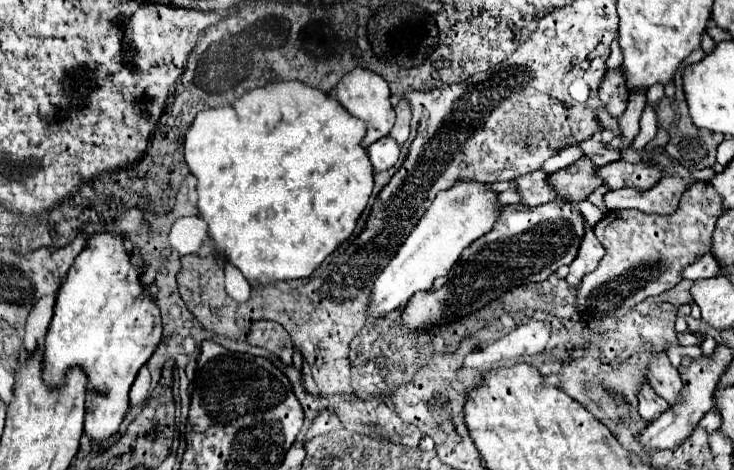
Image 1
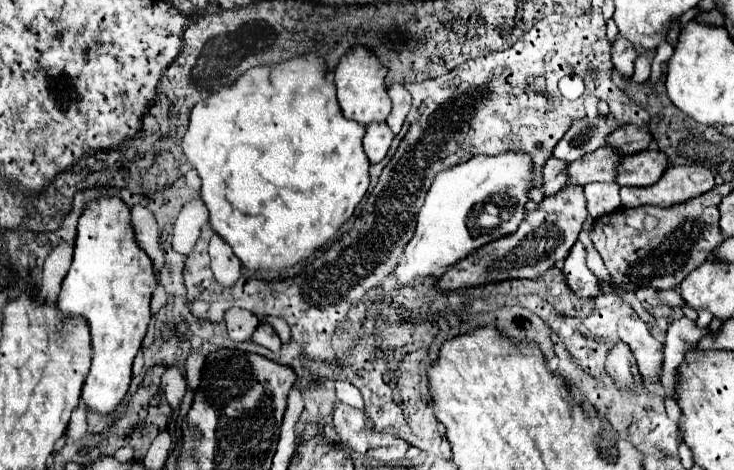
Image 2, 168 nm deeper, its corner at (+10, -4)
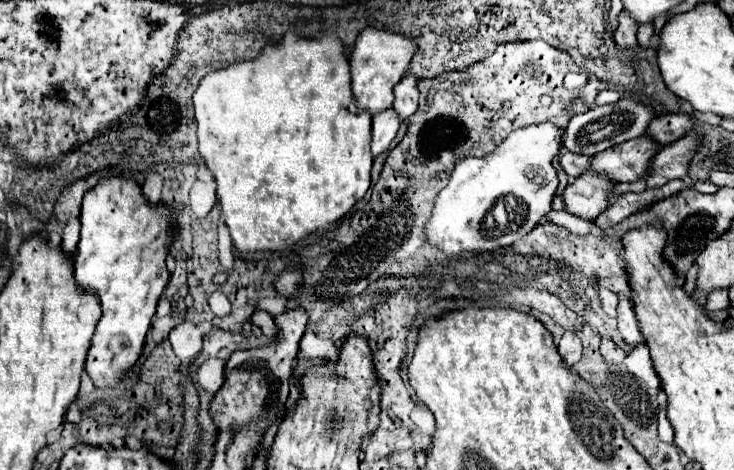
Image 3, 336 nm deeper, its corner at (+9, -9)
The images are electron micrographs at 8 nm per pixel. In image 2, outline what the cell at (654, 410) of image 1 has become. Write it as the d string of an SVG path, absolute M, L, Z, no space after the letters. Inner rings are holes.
M617 341L617 345L609 349L605 369L613 377L617 387L637 387L637 381L641 381L633 353L629 345L623 341Z

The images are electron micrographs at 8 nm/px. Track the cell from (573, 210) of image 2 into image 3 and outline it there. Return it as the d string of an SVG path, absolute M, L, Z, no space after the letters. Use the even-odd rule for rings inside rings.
M584 172L580 178L572 180L564 194L564 210L580 216L584 220L596 220L608 206L608 194L614 182L606 180L606 176L596 176L592 172Z

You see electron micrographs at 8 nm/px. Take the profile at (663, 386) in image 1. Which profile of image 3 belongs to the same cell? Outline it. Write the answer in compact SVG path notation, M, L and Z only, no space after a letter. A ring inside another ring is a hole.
M618 294L620 296L620 304L618 304L618 330L622 334L622 340L628 344L628 346L636 346L636 344L644 344L644 336L640 332L640 326L636 322L636 316L634 316L634 310L628 302L628 298L624 294Z

